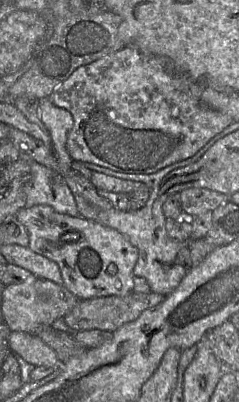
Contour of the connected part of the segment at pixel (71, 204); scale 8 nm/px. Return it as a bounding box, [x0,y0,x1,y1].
[24,161,78,217]

